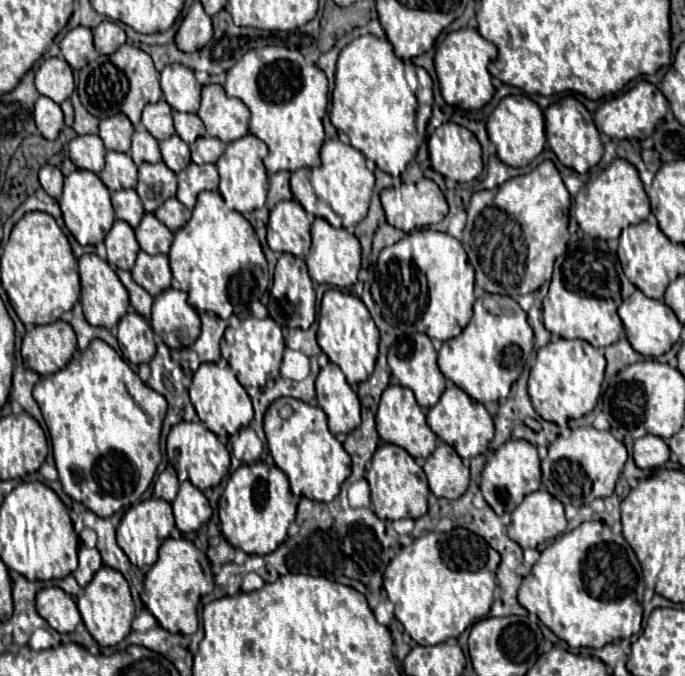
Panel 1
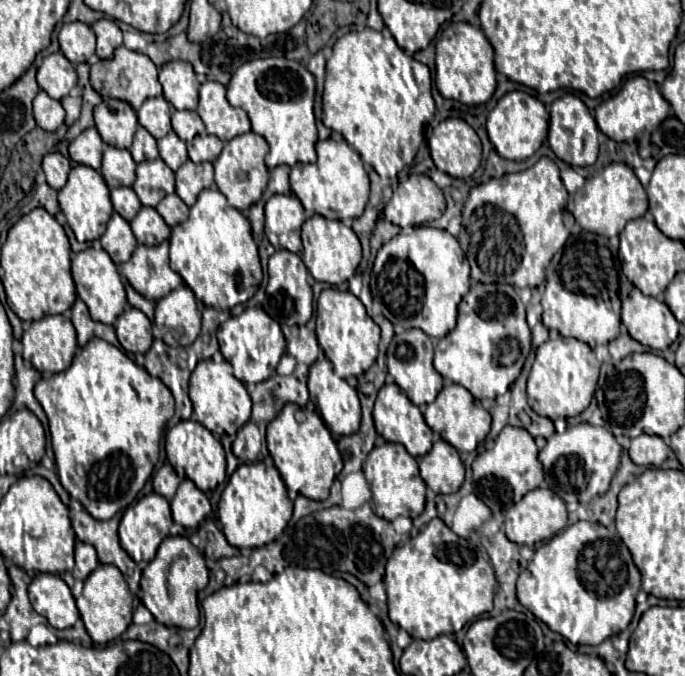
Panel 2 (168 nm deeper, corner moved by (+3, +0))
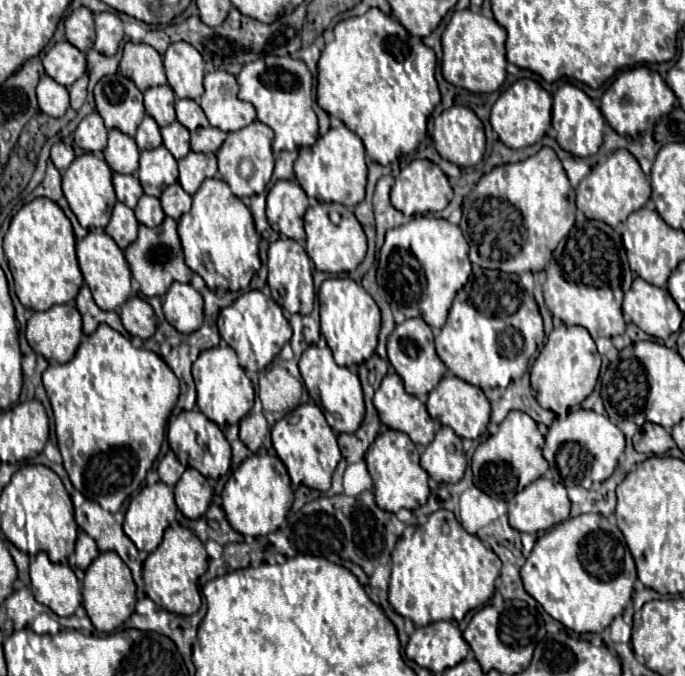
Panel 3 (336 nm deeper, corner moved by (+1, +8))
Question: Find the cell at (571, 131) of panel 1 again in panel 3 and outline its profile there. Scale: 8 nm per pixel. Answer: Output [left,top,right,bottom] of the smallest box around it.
[553,84,605,158]

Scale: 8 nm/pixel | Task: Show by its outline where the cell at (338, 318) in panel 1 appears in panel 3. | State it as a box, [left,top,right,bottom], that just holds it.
[319,278,381,366]

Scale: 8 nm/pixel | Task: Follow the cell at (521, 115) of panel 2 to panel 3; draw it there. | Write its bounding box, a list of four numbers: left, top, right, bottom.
[491,78,551,148]

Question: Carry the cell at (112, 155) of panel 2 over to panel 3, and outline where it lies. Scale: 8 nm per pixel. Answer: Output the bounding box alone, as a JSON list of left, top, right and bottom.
[103,128,139,174]

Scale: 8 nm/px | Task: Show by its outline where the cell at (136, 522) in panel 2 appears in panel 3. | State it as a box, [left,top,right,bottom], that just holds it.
[123,482,173,552]

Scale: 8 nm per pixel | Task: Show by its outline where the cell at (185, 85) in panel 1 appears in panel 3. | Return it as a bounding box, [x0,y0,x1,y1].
[165,42,203,100]

